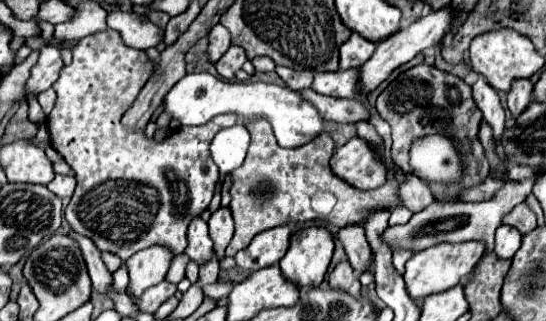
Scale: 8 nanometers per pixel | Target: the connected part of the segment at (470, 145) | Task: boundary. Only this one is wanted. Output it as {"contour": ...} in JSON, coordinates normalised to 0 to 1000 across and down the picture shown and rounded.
{"contour":[[[764,202],[749,221],[742,221],[727,252],[720,252],[709,283],[701,283],[690,302],[687,327],[690,352],[716,389],[716,421],[720,421],[720,458],[716,458],[716,489],[720,502],[742,533],[756,539],[749,514],[749,464],[753,452],[789,414],[819,421],[841,439],[837,464],[848,483],[848,545],[833,564],[833,589],[855,589],[874,570],[885,570],[896,539],[896,502],[888,489],[888,464],[877,445],[877,389],[881,389],[881,346],[874,340],[866,302],[863,302],[863,271],[815,221],[804,221],[789,202]]]}

